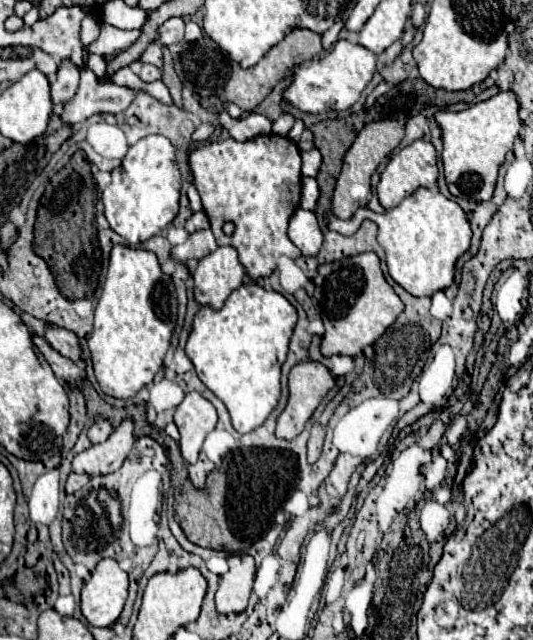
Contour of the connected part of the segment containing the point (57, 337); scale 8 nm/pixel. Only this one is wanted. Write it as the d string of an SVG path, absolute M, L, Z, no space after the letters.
M46 323L46 333L44 333L46 341L64 357L72 359L72 361L78 361L82 359L82 351L78 347L78 337L72 333L72 331L66 331L62 327L56 327L56 325L50 325Z

